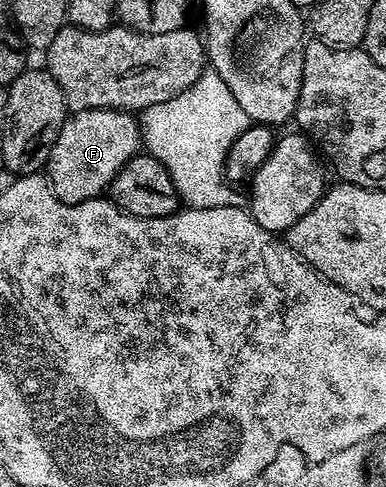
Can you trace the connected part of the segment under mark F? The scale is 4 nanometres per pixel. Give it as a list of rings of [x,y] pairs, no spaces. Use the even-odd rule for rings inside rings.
[[[90,108],[89,110],[81,110],[80,112],[71,112],[67,121],[61,126],[61,134],[57,134],[57,142],[53,142],[53,150],[47,159],[45,175],[51,184],[51,188],[57,194],[57,198],[61,198],[61,202],[66,204],[80,204],[86,200],[98,200],[110,189],[114,178],[124,166],[129,163],[134,156],[140,155],[141,152],[141,124],[132,113],[125,112],[117,108]]]

